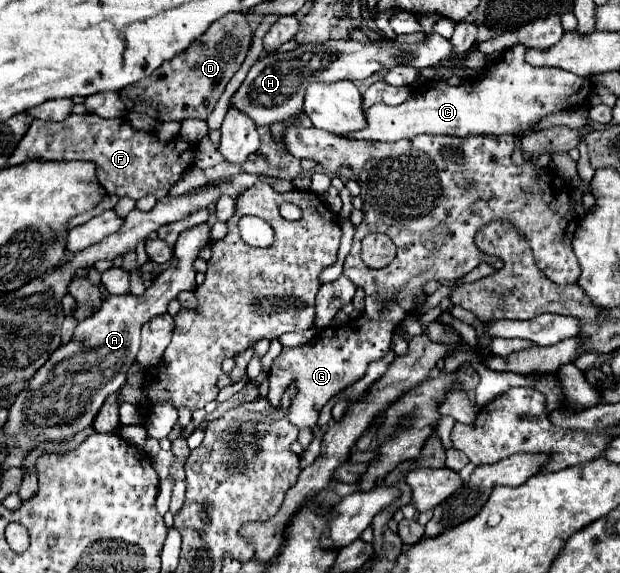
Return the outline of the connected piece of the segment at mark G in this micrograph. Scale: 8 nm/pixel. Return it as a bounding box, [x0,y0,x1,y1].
[267,126,579,428]

